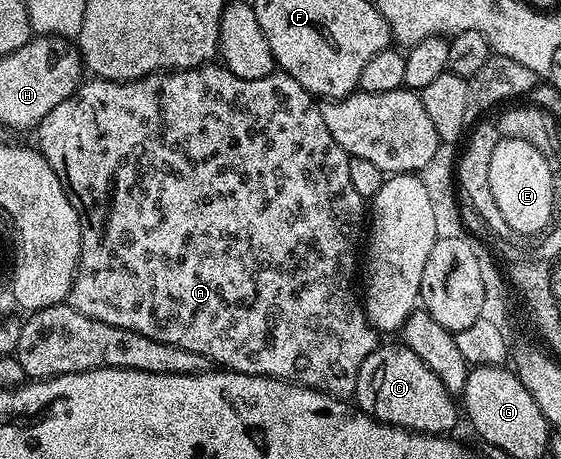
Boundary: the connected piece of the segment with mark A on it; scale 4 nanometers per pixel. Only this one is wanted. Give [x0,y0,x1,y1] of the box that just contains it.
[34,65,378,400]

